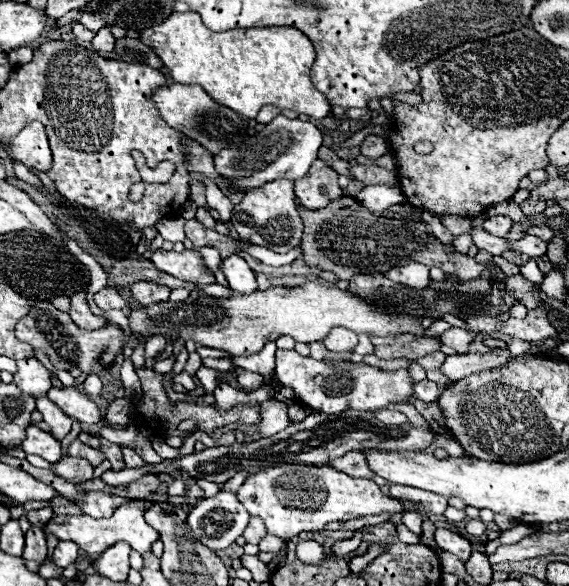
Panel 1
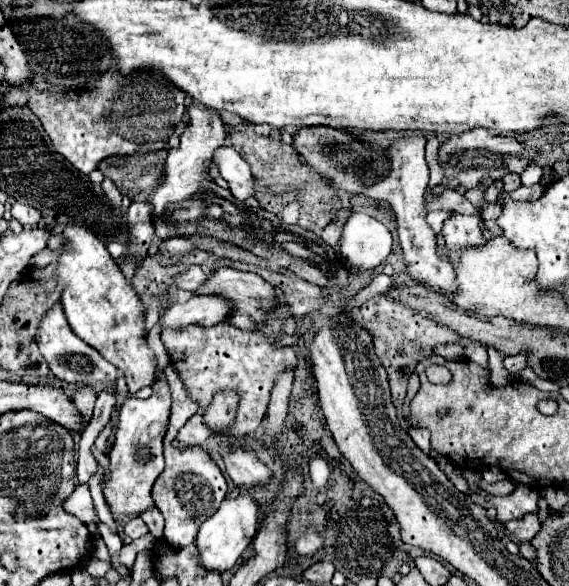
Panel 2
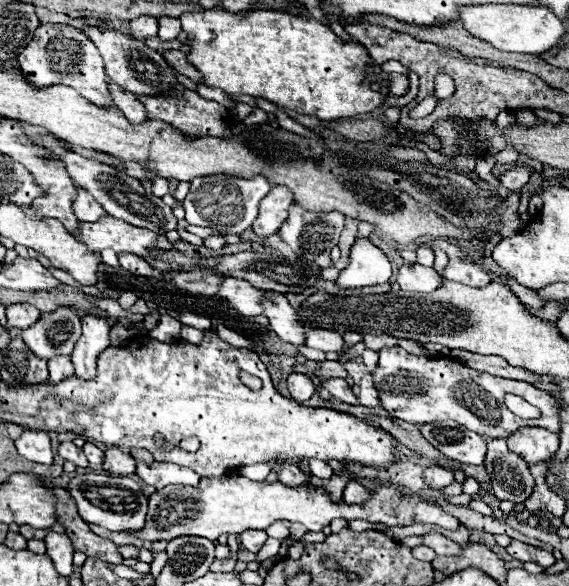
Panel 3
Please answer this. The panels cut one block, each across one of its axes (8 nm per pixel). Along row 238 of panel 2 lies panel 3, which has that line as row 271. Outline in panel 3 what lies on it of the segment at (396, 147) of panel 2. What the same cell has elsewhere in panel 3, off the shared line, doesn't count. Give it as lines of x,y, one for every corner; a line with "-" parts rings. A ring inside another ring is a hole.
408,264
400,268
398,284
402,290
428,294
428,292
434,292
442,284
442,276
434,268
420,266
420,264

